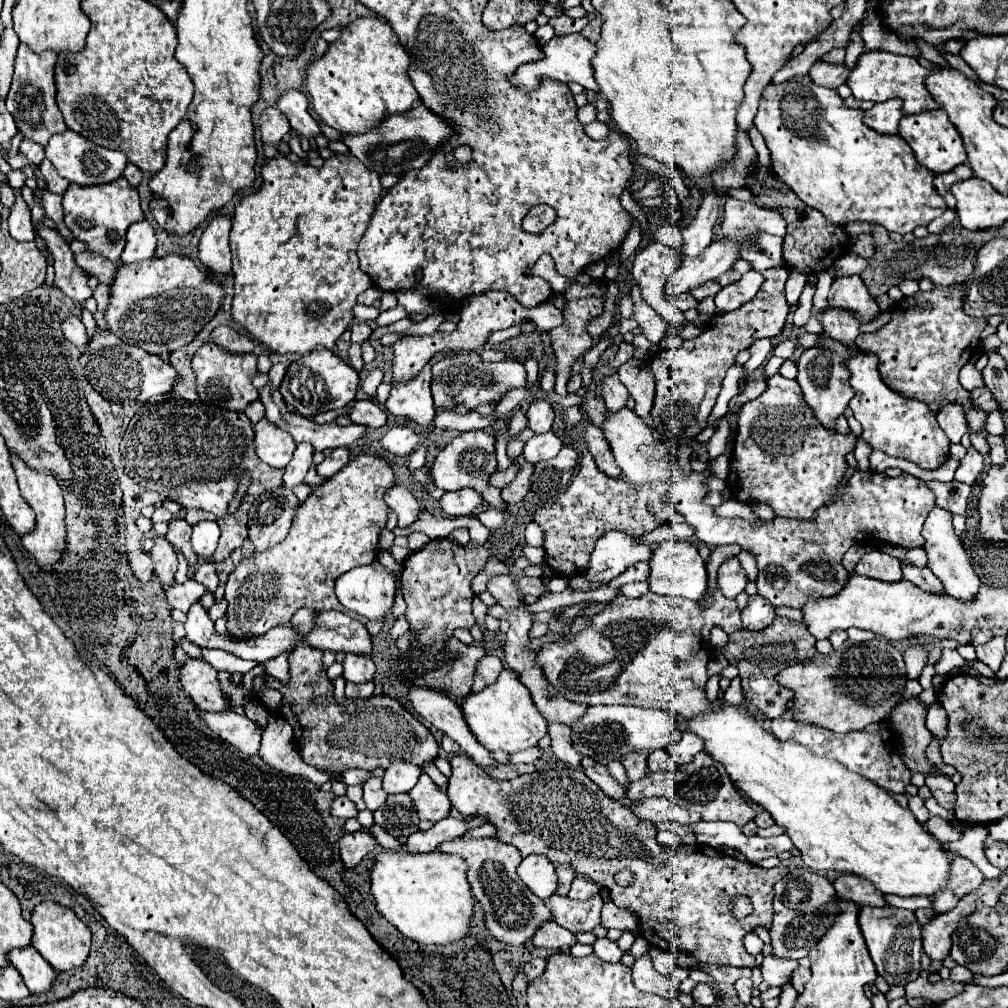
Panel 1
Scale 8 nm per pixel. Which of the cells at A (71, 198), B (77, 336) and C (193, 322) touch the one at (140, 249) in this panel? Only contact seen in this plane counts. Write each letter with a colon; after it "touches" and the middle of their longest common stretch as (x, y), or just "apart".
A: touches (125, 235)
B: apart
C: touches (139, 261)

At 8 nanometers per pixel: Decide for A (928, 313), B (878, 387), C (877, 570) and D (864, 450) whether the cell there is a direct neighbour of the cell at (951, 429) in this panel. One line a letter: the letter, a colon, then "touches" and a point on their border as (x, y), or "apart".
A: touches (961, 407)
B: touches (942, 429)
C: apart
D: apart

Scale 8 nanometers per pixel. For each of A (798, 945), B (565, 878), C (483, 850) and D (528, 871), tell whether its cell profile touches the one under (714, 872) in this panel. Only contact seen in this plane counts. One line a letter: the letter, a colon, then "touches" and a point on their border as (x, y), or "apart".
A: touches (773, 898)
B: touches (570, 866)
C: touches (509, 844)
D: touches (541, 855)

